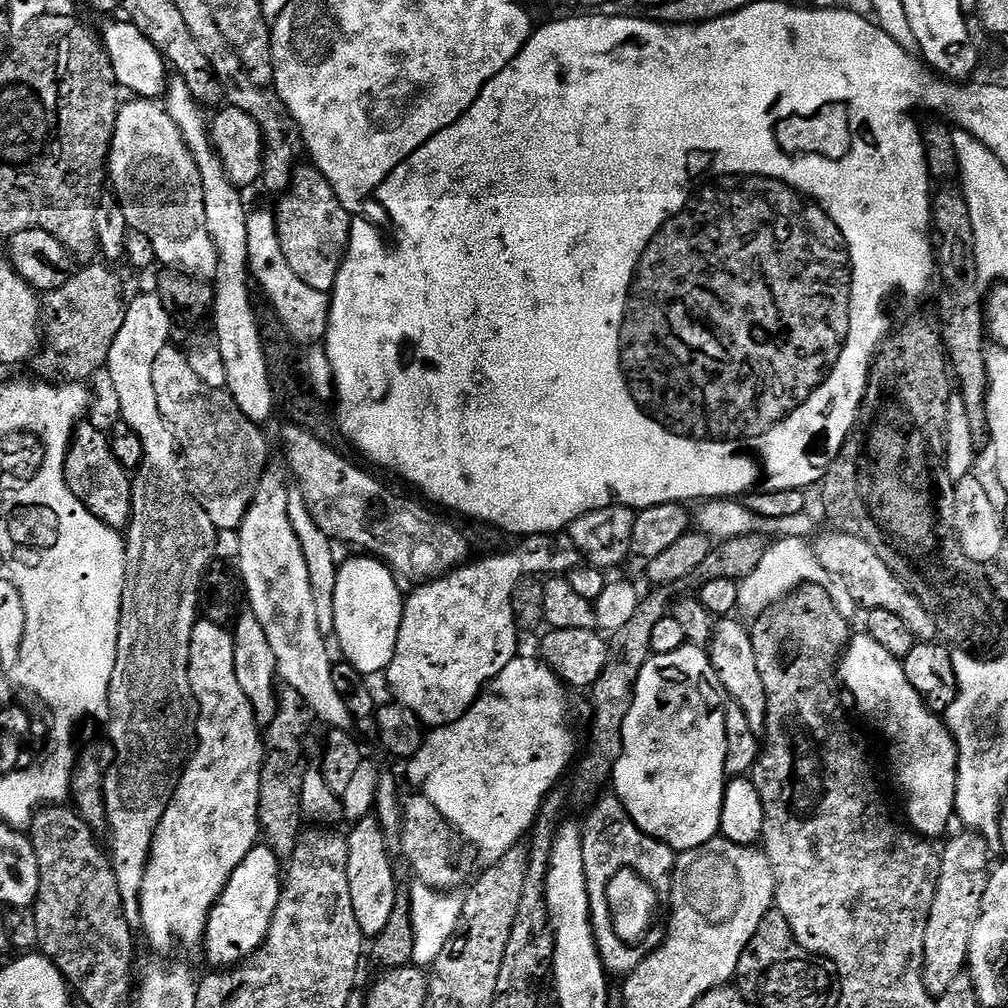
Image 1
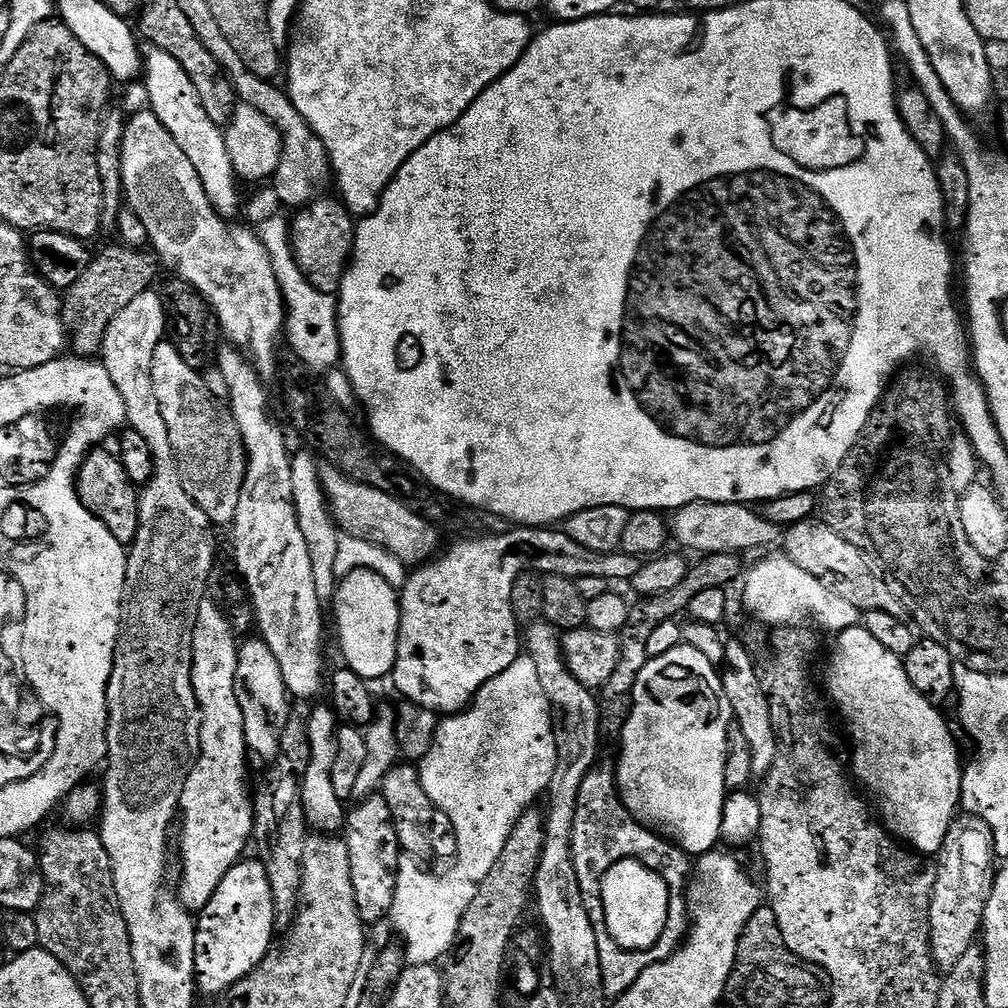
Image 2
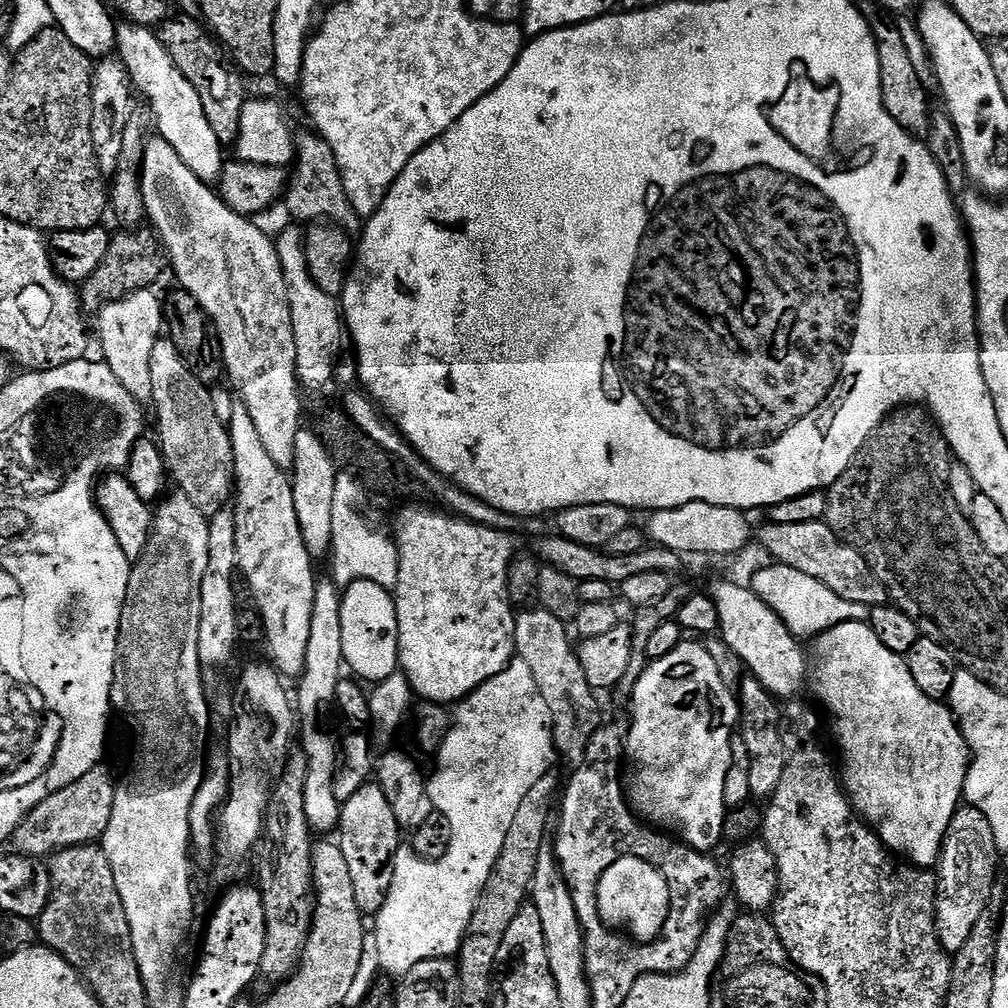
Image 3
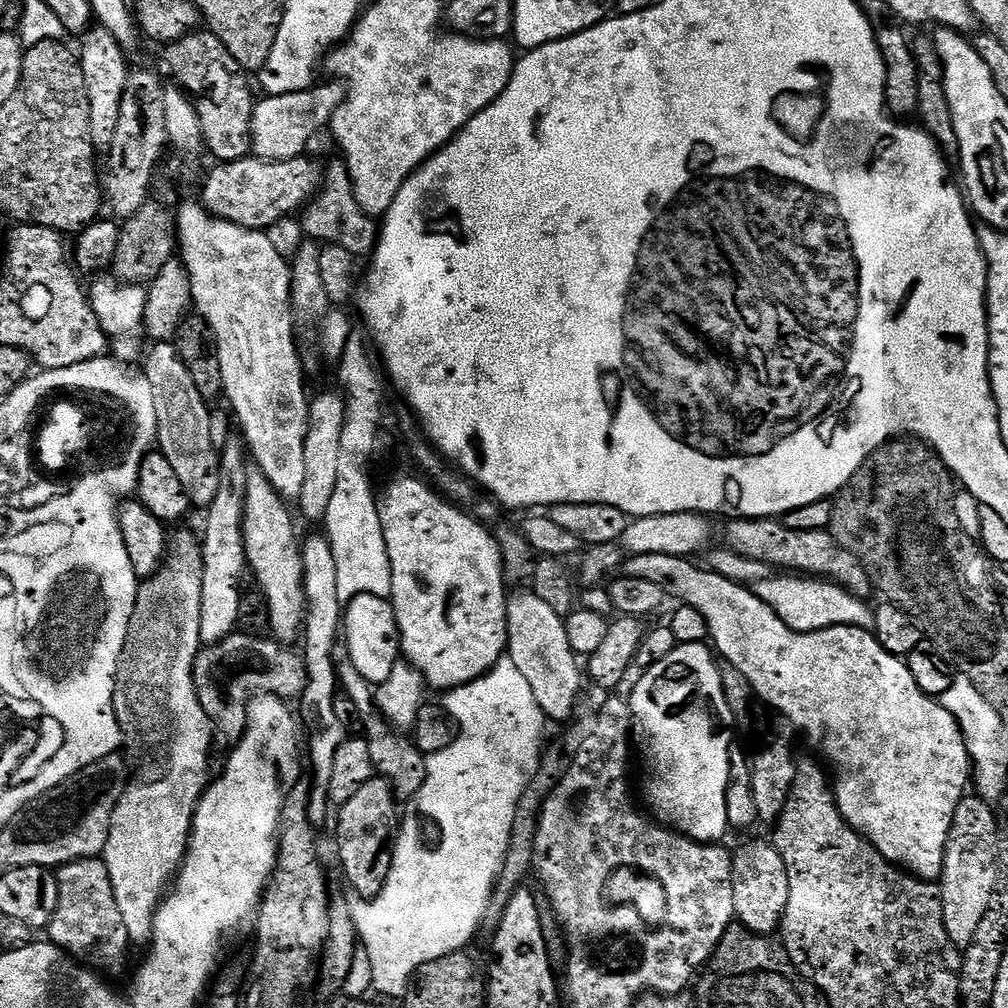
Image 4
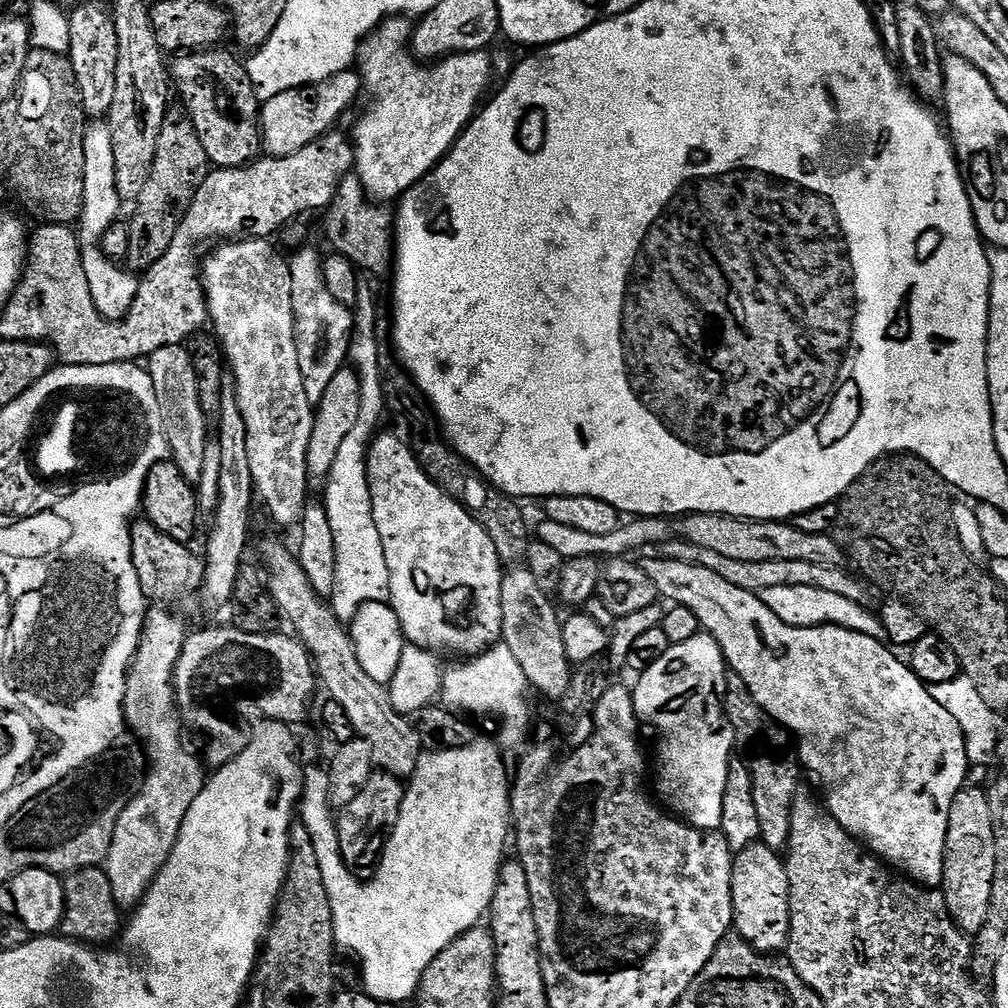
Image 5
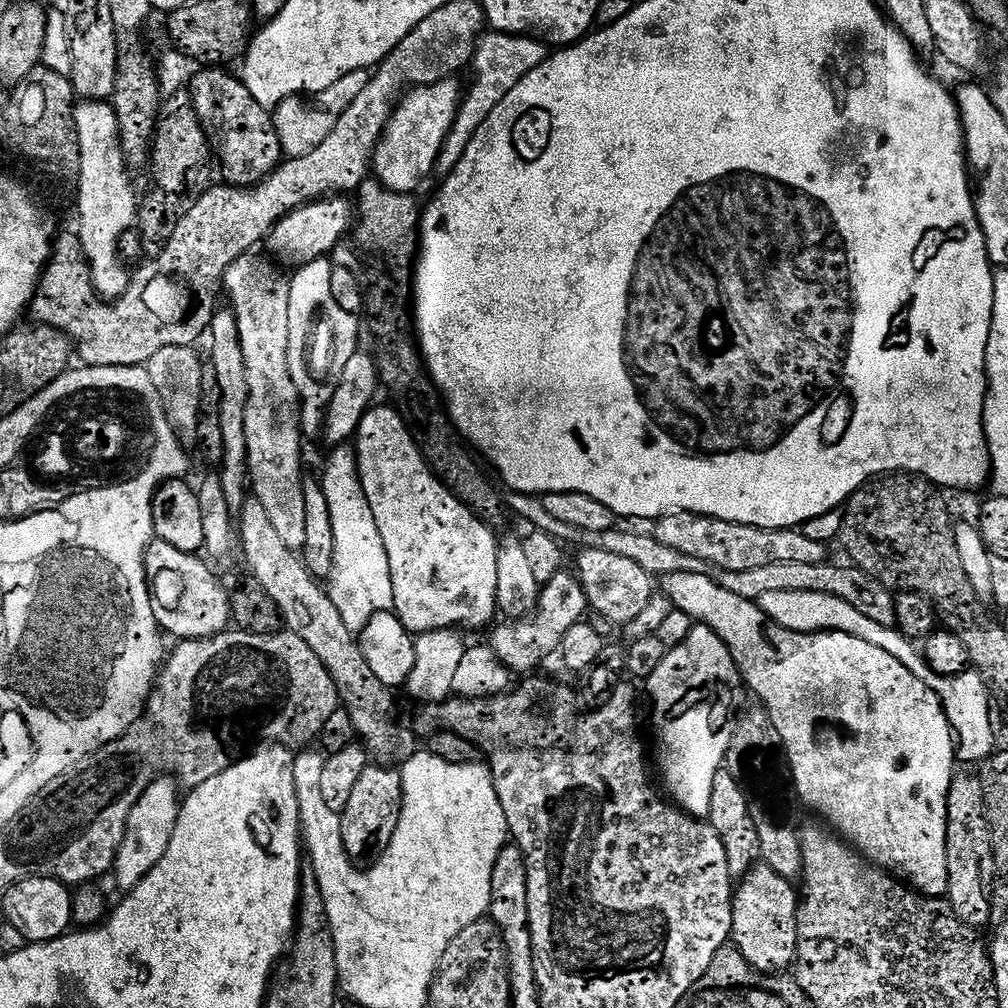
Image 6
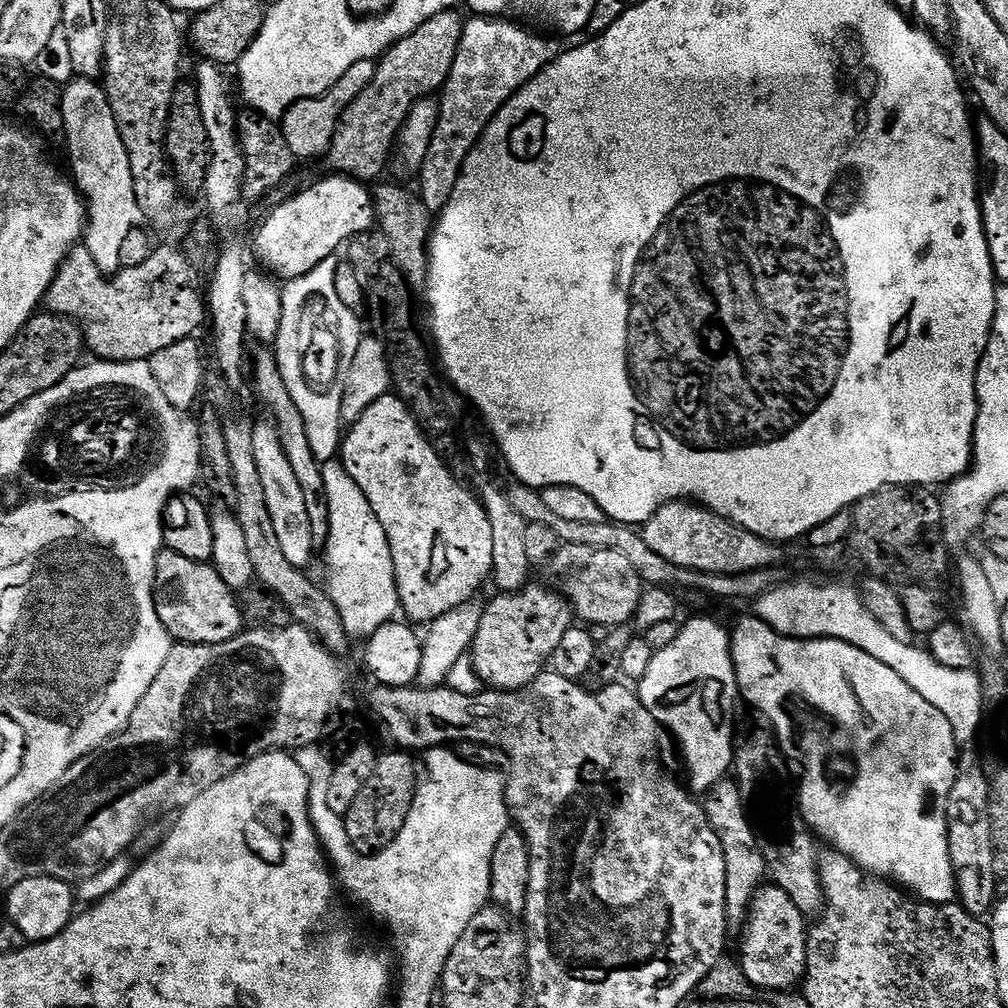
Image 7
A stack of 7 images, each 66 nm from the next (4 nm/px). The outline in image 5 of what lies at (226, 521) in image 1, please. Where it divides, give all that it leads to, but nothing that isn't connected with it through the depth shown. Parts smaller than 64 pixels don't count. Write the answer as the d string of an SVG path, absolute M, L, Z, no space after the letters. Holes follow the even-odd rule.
M178 344L160 348L153 356L147 357L146 367L154 382L154 394L158 394L158 406L162 410L170 459L178 466L178 470L182 470L184 477L196 486L202 478L202 466L205 465L206 446L210 439L210 420L204 415L198 402L198 386L191 351Z

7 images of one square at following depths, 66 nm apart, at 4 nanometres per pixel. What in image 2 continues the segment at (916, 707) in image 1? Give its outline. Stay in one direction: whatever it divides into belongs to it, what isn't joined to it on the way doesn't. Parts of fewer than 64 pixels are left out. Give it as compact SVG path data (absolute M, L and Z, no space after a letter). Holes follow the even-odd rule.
M862 626L848 628L835 640L832 661L828 664L828 692L840 707L840 716L852 735L851 771L859 787L880 803L879 815L885 829L911 851L935 857L942 850L946 834L952 829L952 822L960 808L960 791L966 767L965 761L960 761L960 748L940 713L941 709L914 690L901 657L890 654L890 650L886 650L886 646L882 646L882 642L878 642L878 638Z

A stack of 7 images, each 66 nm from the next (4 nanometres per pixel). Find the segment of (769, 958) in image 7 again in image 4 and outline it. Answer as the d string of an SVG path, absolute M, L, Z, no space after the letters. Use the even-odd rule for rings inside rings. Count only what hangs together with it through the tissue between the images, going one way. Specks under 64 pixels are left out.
M748 840L740 849L732 852L732 885L734 886L735 919L757 934L772 934L780 927L786 902L790 898L790 878L786 874L786 862L778 854L775 843L764 840Z

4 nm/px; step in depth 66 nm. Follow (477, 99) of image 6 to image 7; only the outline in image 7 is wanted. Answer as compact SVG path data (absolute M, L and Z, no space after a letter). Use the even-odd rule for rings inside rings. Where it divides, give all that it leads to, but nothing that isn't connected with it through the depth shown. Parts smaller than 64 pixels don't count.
M472 18L465 23L456 61L442 89L444 100L440 104L434 138L418 170L418 195L428 212L439 214L446 202L450 202L450 194L454 194L466 158L500 107L560 55L561 45L547 40L552 38L535 36L527 30L532 31L507 18Z

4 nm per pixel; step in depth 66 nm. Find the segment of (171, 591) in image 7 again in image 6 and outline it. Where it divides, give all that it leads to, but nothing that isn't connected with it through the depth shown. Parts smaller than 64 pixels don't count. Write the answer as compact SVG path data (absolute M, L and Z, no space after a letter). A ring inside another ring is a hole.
M158 539L148 543L148 549L144 555L144 569L148 579L148 593L154 610L154 618L165 633L176 636L177 641L201 640L216 636L220 632L227 632L232 619L232 602L229 589L220 585L220 580L208 569L209 561L199 555L182 550L174 550L170 542L162 542Z

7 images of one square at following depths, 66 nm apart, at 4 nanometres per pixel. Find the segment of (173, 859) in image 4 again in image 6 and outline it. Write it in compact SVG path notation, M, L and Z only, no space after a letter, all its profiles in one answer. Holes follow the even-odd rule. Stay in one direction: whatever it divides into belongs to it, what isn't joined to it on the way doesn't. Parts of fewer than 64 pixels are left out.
M165 774L155 780L144 791L142 798L130 810L130 818L126 822L126 830L122 842L118 846L114 877L116 884L123 890L131 890L166 854L166 846L170 846L170 838L174 834L174 826L178 822L178 814L182 803L182 792L176 789L177 781L171 775Z

